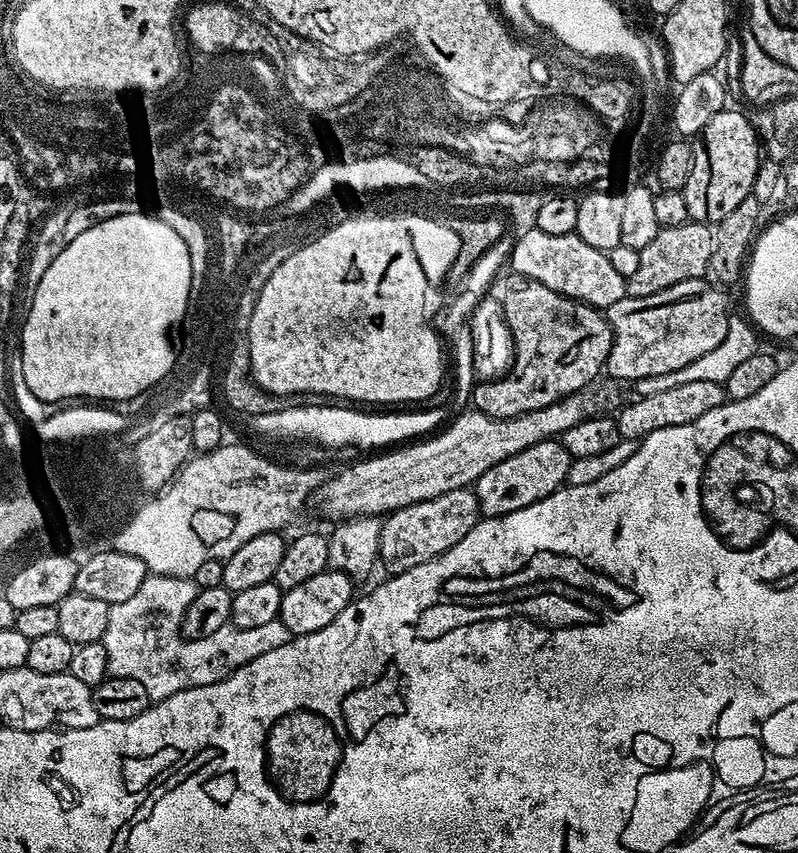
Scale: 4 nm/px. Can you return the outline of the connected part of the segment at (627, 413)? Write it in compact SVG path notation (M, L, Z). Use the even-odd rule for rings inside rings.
M684 380L681 384L672 384L669 388L660 388L657 392L648 392L637 400L632 400L619 409L616 425L621 437L637 442L645 436L654 434L654 430L666 430L666 426L686 426L694 418L702 418L706 410L714 410L726 402L723 383L712 380Z

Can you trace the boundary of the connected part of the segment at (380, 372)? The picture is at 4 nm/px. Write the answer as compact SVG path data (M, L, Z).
M356 214L349 215L348 220L344 222L342 228L336 229L331 235L324 237L320 240L320 243L313 244L312 247L304 249L304 252L300 252L299 255L293 256L291 260L288 260L284 267L279 271L275 271L274 277L270 284L265 284L262 288L262 292L258 294L257 305L254 306L253 316L250 318L250 328L248 330L248 342L249 342L249 354L250 362L252 363L252 377L256 379L256 384L260 388L266 389L266 391L276 398L304 398L309 392L309 397L312 398L335 398L340 402L355 402L360 406L374 406L370 404L390 404L386 406L408 406L415 396L428 396L428 392L434 390L440 392L442 388L442 382L444 380L444 352L440 349L440 340L436 337L435 327L431 323L429 324L412 324L412 310L408 310L404 304L392 304L390 306L390 300L388 300L388 306L386 306L386 290L380 290L380 286L386 286L384 282L380 284L380 280L384 280L382 276L384 272L384 260L380 260L380 256L376 256L376 214L366 214L366 216L356 216Z

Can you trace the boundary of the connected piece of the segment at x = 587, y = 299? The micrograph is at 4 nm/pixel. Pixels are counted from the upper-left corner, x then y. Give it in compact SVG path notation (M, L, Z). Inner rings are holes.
M536 228L519 233L515 237L510 267L517 276L525 276L534 282L542 282L563 296L581 300L591 308L606 310L626 295L626 278L614 270L606 252L586 246L575 231L566 234L546 234Z

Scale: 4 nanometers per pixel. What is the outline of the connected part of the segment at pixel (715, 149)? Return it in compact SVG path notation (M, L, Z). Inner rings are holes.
M725 110L714 114L706 122L702 133L704 149L694 151L693 177L704 183L704 192L695 186L684 192L688 219L709 226L719 224L726 214L731 214L747 196L753 195L756 175L762 165L762 141L753 121L740 112Z

